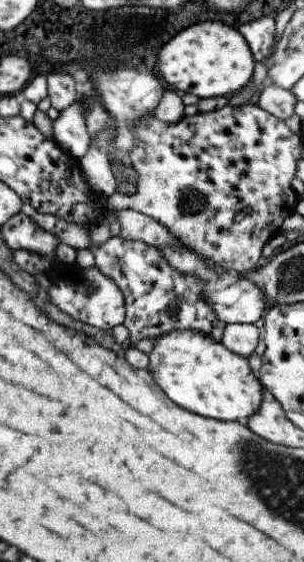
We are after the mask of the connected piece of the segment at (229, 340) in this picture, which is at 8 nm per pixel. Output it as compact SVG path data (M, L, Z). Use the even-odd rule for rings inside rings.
M227 324L221 343L235 354L249 358L256 353L257 344L262 340L262 331L253 324Z

